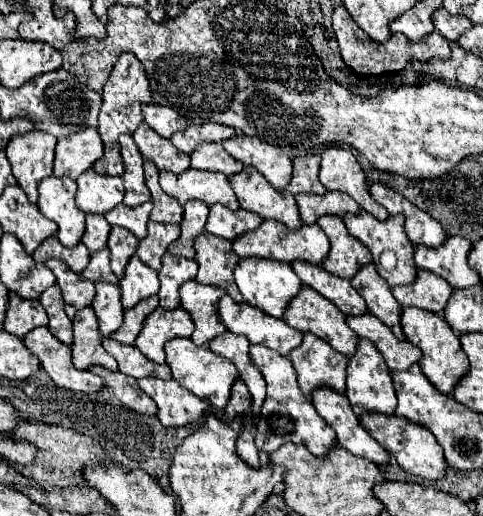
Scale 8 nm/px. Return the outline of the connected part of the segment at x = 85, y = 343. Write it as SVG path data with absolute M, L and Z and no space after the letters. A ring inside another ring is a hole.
M91 307L77 311L73 317L73 365L77 369L87 369L91 365L107 367L109 371L117 371L117 361L103 351L101 335L97 329L97 317Z

